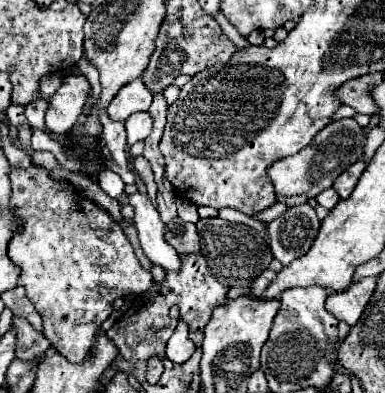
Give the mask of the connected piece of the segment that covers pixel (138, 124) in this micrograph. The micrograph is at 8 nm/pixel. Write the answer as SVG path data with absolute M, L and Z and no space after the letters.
M139 111L139 113L129 115L129 119L125 121L125 129L127 129L127 143L129 145L147 139L149 133L153 131L151 113L149 111Z

